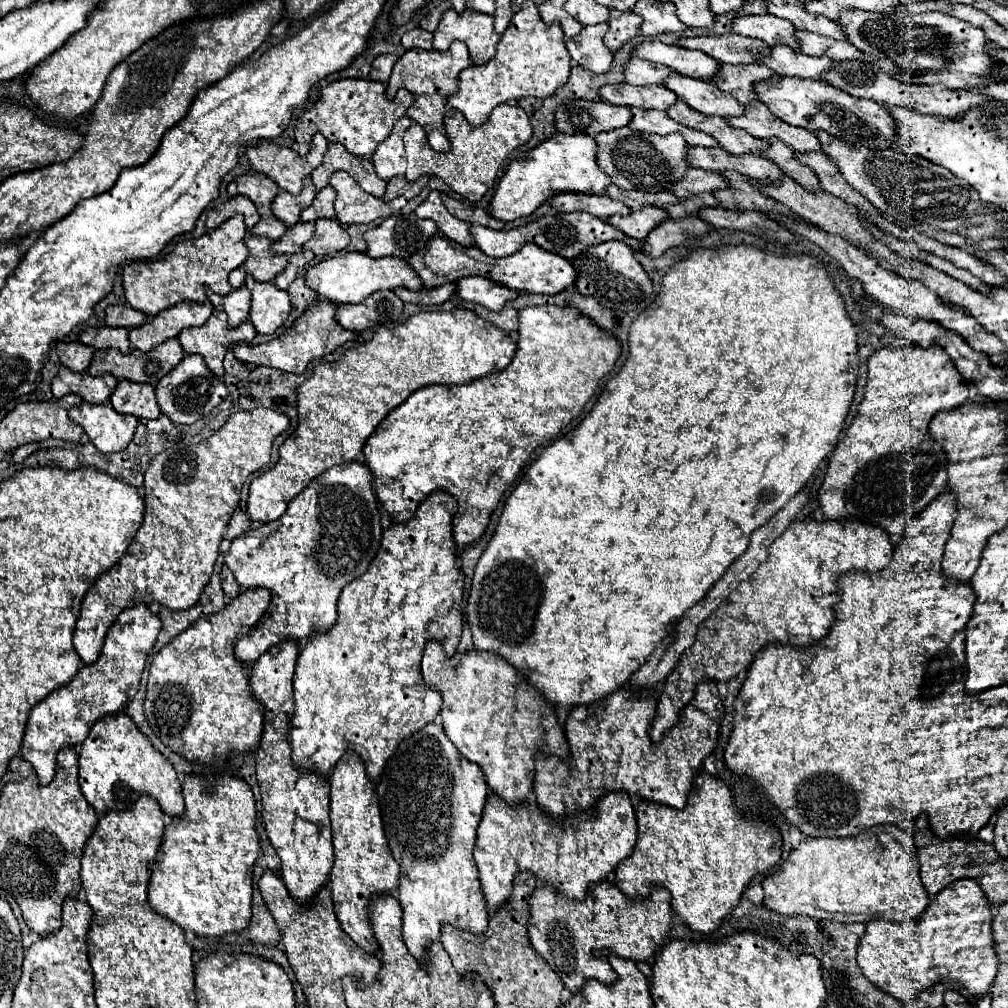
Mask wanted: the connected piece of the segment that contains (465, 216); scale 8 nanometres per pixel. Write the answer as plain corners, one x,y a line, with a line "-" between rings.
442,194
442,202
446,204
448,212
464,222
470,222
470,224
480,224
480,226
486,226
486,228
494,228
494,230
502,230
506,224
498,218
494,218
488,210
484,208
476,208
476,206
470,206
466,202
460,202
456,198
450,198
446,194

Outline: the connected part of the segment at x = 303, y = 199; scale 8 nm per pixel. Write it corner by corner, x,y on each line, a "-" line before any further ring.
310,178
304,180
304,188
298,196
280,190
278,196
272,202
272,212
290,228
300,220
300,212
312,204
316,198
316,186
312,184

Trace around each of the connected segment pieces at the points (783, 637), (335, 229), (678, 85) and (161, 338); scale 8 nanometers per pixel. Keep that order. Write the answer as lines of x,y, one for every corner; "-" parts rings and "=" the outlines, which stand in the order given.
810,518
802,522
792,522
788,530
776,542
772,542
772,546
768,548
768,558
758,566
758,570
746,582
740,582
740,586
718,606
718,610
712,612
710,618
700,624
696,642
680,656
678,666
672,670
672,674
668,676
668,680
660,690
656,718
652,720
650,728
652,742
660,742
664,734
678,724
684,704
688,704
694,698
696,686
706,678
714,682
730,682
740,672
748,670
754,656
768,644
788,644
794,648
808,648
826,638
832,624
836,622
834,606
840,602
838,578
856,570
862,570
866,574
880,572
890,564
892,552
894,548
890,544
888,534
870,524
854,520
816,522
=
322,218
322,220
316,220
316,230
304,246
308,250
312,250
316,254
316,258
320,260
320,258
326,258
334,252
344,250
348,244
350,244
350,236
340,226
340,222
330,220
330,218
=
670,76
664,82
666,88
676,92
680,100
684,100
690,108
706,114
706,116
720,116
720,118
734,118
744,114
744,106
728,92
722,92
716,84
694,80
690,76
=
206,300
204,304
182,302
172,308
162,310
148,324
130,330
130,344
140,352
150,352
154,346
166,342
168,338
178,336
184,328
204,326
212,314
212,304

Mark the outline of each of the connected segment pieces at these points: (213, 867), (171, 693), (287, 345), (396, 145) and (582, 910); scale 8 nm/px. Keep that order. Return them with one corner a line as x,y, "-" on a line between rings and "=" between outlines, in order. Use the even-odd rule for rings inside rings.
222,774
214,778
212,792
206,780
186,776
182,796
186,810
164,832
148,882
148,902
156,914
200,938
242,932
252,918
254,864
264,854
256,832
254,794
244,780
=
252,588
236,596
224,610
212,616
196,620
194,628
182,632
166,644
154,658
148,676
148,692
144,700
144,712
150,728
158,734
164,746
180,754
188,762
198,762
204,766
224,768
232,754
252,752
262,738
262,708
252,698
248,686
248,668
242,666
234,656
236,640
252,630
252,626
262,618
270,604
270,592
266,588
=
320,300
304,310
304,314
278,338
264,342
264,344
236,344
234,346
234,356
246,364
256,364
256,366
270,366
270,368
280,368
284,372
292,374
302,374
312,358
322,358
330,352
334,352
340,344
348,340
356,340
358,334
352,330
342,328
336,322
336,304
330,300
=
402,116
396,120
390,136
376,148
372,156
372,164
376,174
382,180
390,180
394,176
404,176
406,172
406,154
402,144
402,134
412,126
412,120
408,116
=
612,882
596,884
584,902
568,900
546,886
538,886
530,900
530,914
528,932
532,948
544,956
572,994
578,994
588,980
598,980
608,986
616,982
618,974
612,970
606,950
632,962
652,964
670,936
672,924
668,890
654,888
650,898
634,902
628,900

